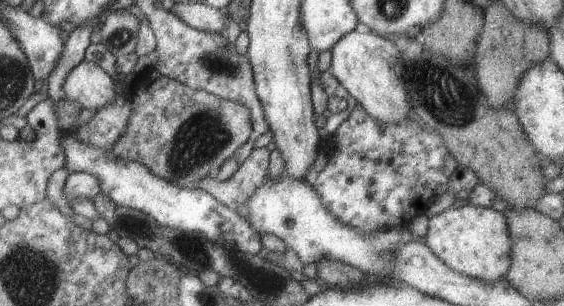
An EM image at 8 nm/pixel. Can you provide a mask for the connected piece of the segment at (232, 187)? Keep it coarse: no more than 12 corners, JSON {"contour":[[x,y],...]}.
{"contour":[[265,148],[253,149],[228,180],[192,186],[237,211],[268,177]]}

